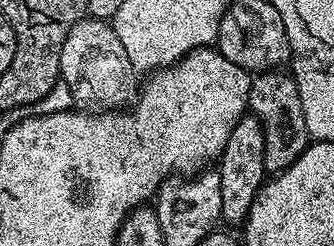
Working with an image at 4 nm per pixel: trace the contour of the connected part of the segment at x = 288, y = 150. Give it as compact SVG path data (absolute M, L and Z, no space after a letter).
M282 68L255 73L250 78L248 100L249 113L260 120L264 128L264 164L271 175L277 176L289 168L312 141L308 124L304 124L304 104L300 104L300 92L293 73Z

